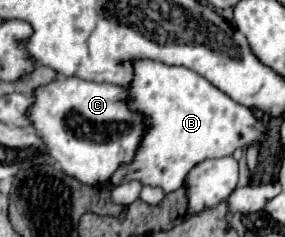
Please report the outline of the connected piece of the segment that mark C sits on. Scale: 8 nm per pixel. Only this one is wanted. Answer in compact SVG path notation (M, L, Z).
M58 76L54 82L38 88L34 98L34 106L30 108L32 124L42 134L50 156L76 180L90 186L104 186L110 182L118 166L130 164L136 158L136 148L140 146L140 140L144 140L144 116L140 116L140 112L132 112L128 106L128 88Z

